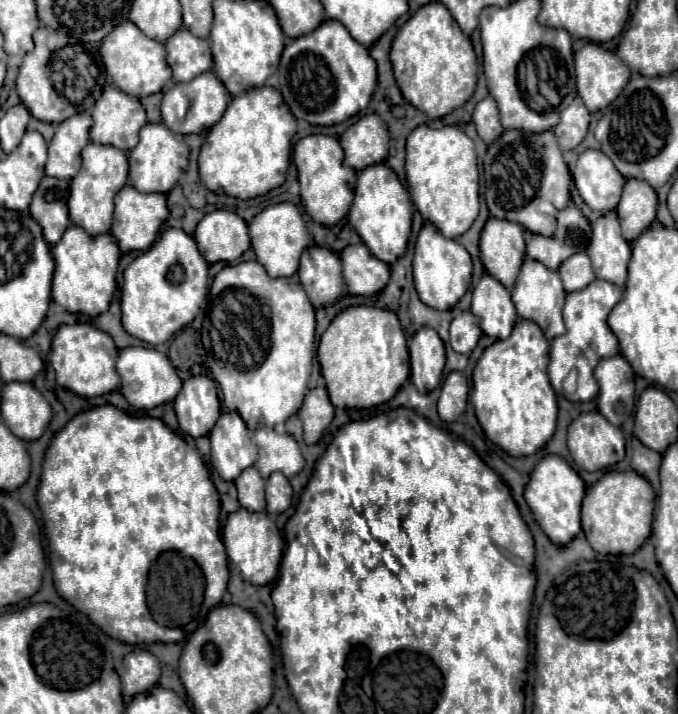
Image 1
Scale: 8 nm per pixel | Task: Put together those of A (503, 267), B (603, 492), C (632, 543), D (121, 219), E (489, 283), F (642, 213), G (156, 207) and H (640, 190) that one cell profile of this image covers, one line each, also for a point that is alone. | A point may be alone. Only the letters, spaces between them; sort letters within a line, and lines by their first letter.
A
B C
D G
E
F H

